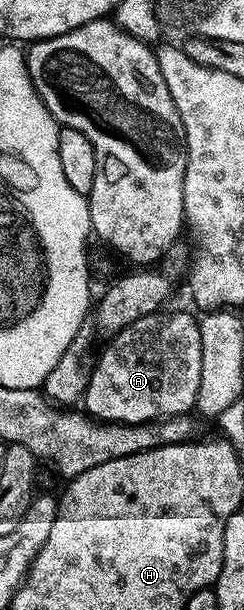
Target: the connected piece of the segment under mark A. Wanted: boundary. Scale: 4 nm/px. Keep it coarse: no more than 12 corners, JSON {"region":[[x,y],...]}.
{"region":[[157,313],[98,356],[84,412],[114,426],[197,403],[198,318]]}

